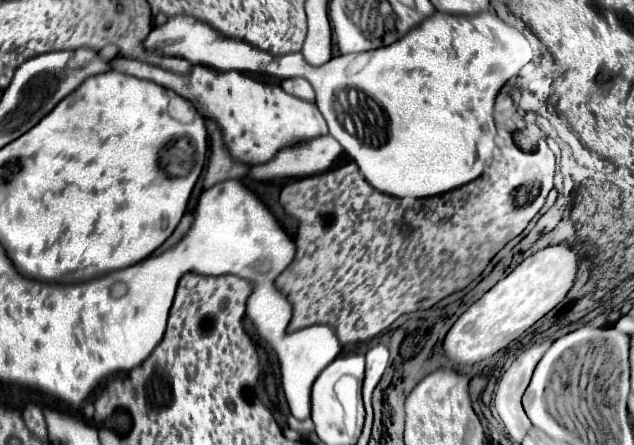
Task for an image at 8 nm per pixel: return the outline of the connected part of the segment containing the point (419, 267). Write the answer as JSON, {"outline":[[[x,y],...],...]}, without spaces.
{"outline":[[[502,88],[495,99],[493,118],[497,129],[496,147],[483,174],[443,196],[419,200],[381,194],[367,184],[355,162],[283,186],[279,202],[287,214],[299,220],[295,260],[277,278],[279,292],[293,304],[293,318],[289,322],[291,332],[315,324],[331,324],[341,344],[371,340],[387,330],[401,314],[427,310],[441,298],[469,286],[487,268],[493,256],[525,230],[554,187],[555,156],[549,150],[549,143],[556,141],[541,138],[533,150],[520,149],[514,135],[519,132],[520,136],[526,121],[517,111],[512,97]]]}

